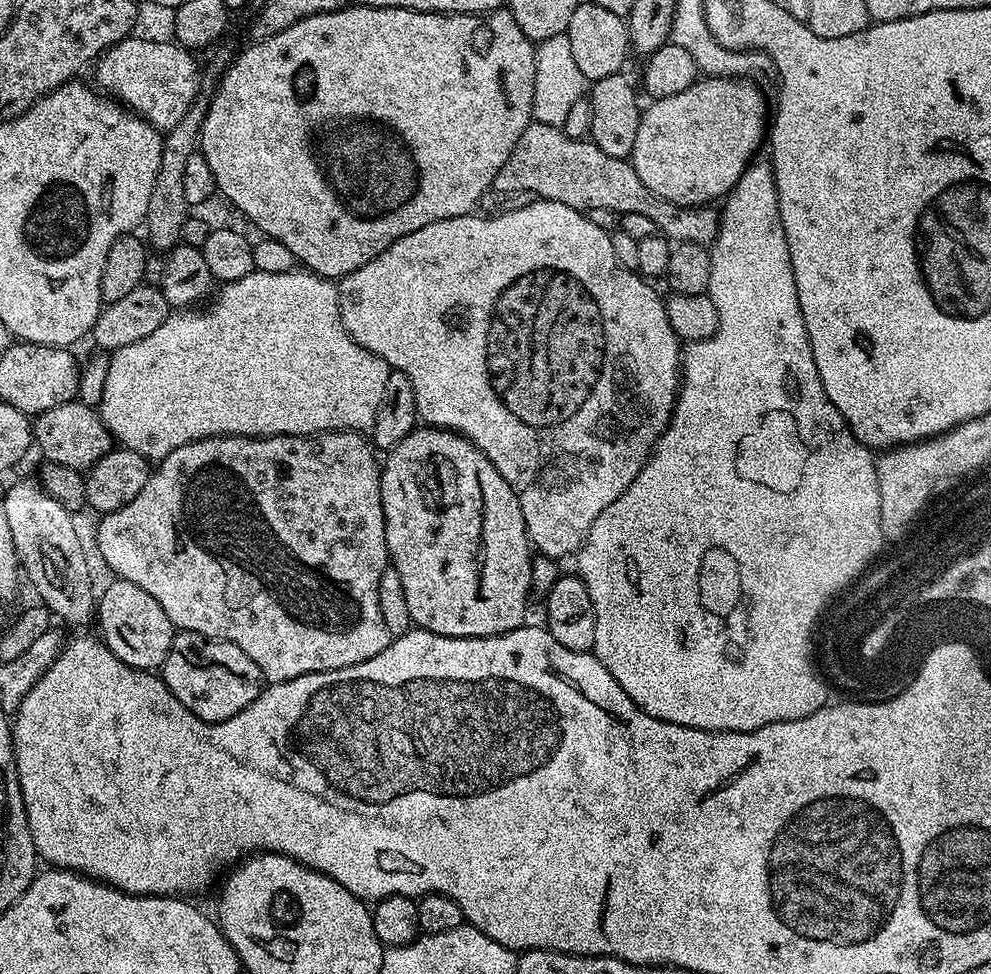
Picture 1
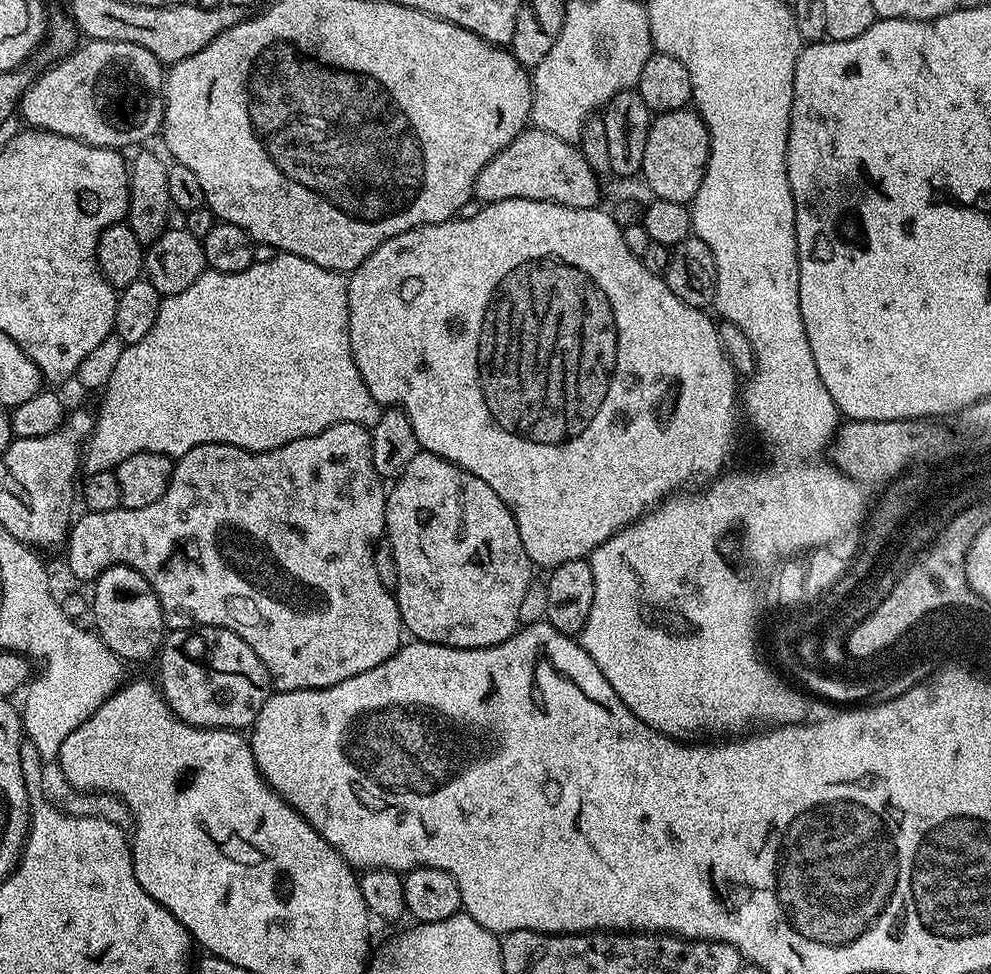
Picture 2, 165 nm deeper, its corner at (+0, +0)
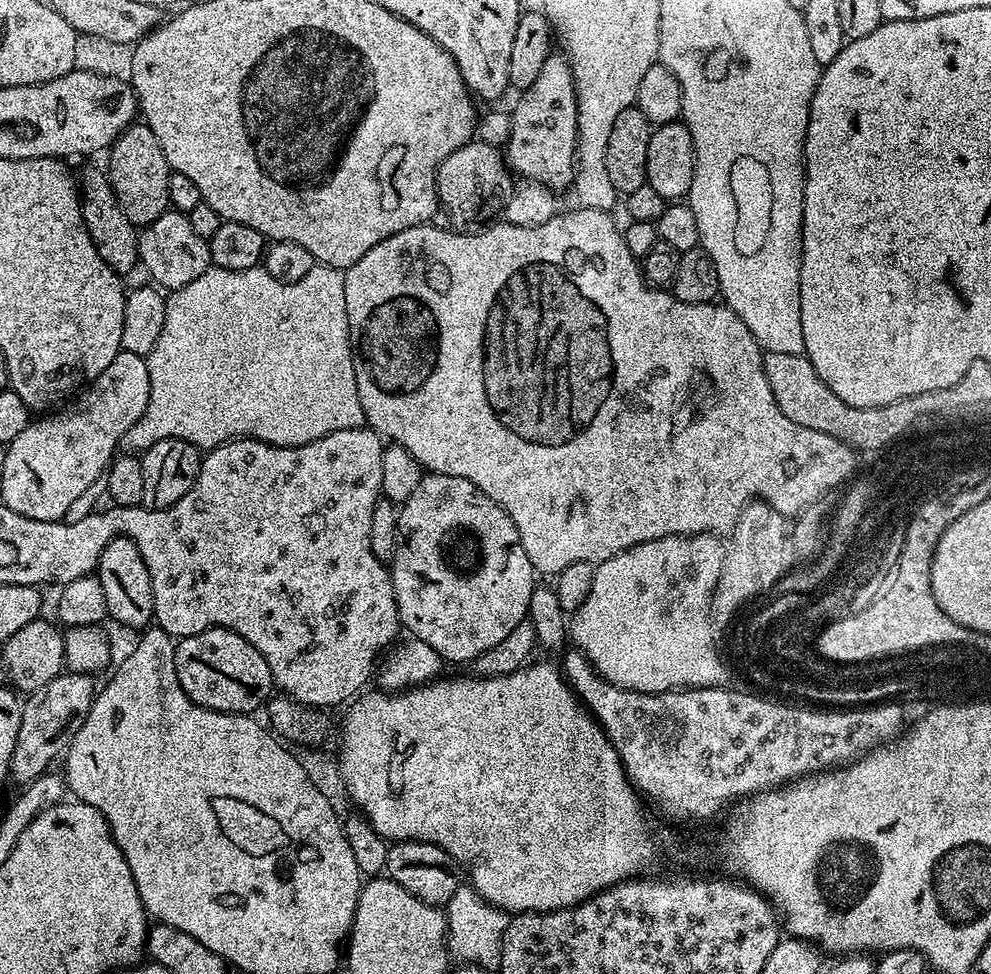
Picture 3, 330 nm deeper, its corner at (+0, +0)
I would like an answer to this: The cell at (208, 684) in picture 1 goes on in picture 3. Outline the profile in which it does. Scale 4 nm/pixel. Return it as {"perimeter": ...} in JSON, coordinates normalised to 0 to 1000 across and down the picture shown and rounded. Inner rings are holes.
{"perimeter":[[[209,645],[195,653],[181,654],[176,680],[184,708],[202,727],[254,733],[257,727],[265,728],[276,710],[268,676],[264,676],[264,671],[260,671],[260,667],[256,667],[248,655],[230,645]]]}

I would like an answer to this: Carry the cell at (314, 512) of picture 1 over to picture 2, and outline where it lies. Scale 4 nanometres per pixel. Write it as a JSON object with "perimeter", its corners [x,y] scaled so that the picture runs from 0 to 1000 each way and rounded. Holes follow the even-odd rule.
{"perimeter":[[[338,435],[313,450],[301,450],[301,454],[293,454],[271,464],[250,464],[228,456],[201,456],[175,475],[172,499],[168,499],[168,507],[163,507],[159,515],[151,515],[151,520],[142,522],[122,520],[106,526],[86,525],[85,531],[82,534],[80,531],[69,547],[69,583],[79,594],[93,598],[112,579],[130,579],[139,585],[139,589],[143,589],[143,593],[147,593],[147,598],[151,598],[153,608],[163,622],[165,640],[171,646],[201,643],[227,645],[240,651],[240,655],[244,655],[244,659],[248,659],[248,663],[252,663],[252,667],[264,676],[264,684],[268,684],[275,707],[280,710],[332,706],[341,700],[349,700],[349,696],[369,692],[369,688],[377,688],[377,684],[385,684],[390,676],[406,664],[410,653],[400,613],[394,605],[383,600],[381,585],[377,581],[379,560],[388,549],[388,512],[388,494],[384,493],[381,483],[377,483],[375,473],[375,446],[366,435]]]}

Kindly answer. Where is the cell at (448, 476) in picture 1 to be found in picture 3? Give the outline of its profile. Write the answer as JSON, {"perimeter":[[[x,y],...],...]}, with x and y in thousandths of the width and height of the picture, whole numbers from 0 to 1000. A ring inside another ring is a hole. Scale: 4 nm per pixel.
{"perimeter":[[[432,485],[422,495],[418,507],[414,507],[414,511],[410,511],[408,516],[403,518],[402,525],[404,527],[402,532],[402,561],[398,573],[394,576],[394,586],[404,640],[411,648],[412,645],[416,648],[415,652],[419,656],[436,664],[444,674],[445,679],[471,678],[471,680],[477,680],[495,665],[501,665],[515,651],[519,643],[530,637],[533,631],[536,610],[538,605],[542,603],[543,597],[541,594],[543,591],[538,584],[535,573],[531,573],[531,565],[527,561],[523,544],[519,540],[515,528],[511,528],[511,524],[504,522],[489,505],[482,503],[482,499],[478,499],[478,495],[454,487]]]}

